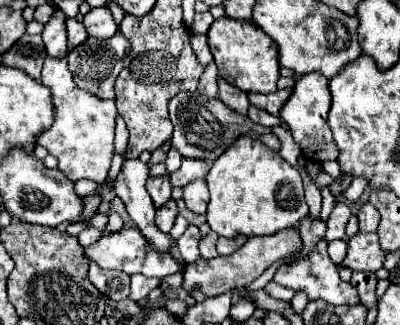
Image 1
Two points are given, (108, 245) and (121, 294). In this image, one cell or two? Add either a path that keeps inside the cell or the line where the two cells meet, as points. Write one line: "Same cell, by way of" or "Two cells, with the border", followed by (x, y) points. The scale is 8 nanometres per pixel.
Two cells, with the border (90, 263), (97, 264), (97, 266), (100, 266), (101, 268), (103, 268), (103, 270), (114, 270), (124, 272), (125, 274), (128, 274), (130, 277)

